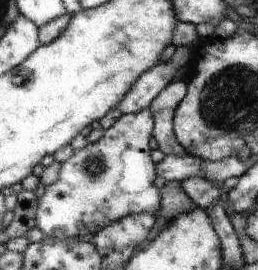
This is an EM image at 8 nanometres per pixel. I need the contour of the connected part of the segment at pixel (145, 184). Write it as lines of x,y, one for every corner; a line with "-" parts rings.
149,109
119,116
97,142
74,150
73,155
61,163
57,182
46,186
38,197
36,227
45,237
92,243
95,234
107,223
143,212
157,216
159,190
153,184
155,172
149,156
151,130
153,114

